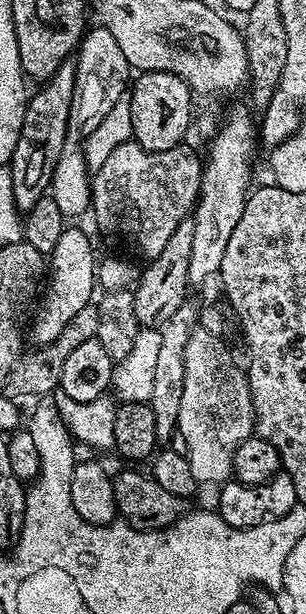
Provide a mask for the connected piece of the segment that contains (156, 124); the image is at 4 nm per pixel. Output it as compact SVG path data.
M167 71L141 73L138 78L138 81L136 78L132 82L128 90L131 99L133 140L139 143L139 147L152 153L174 149L186 140L185 132L191 129L193 104L195 104L193 92L189 90L188 83L182 77Z

